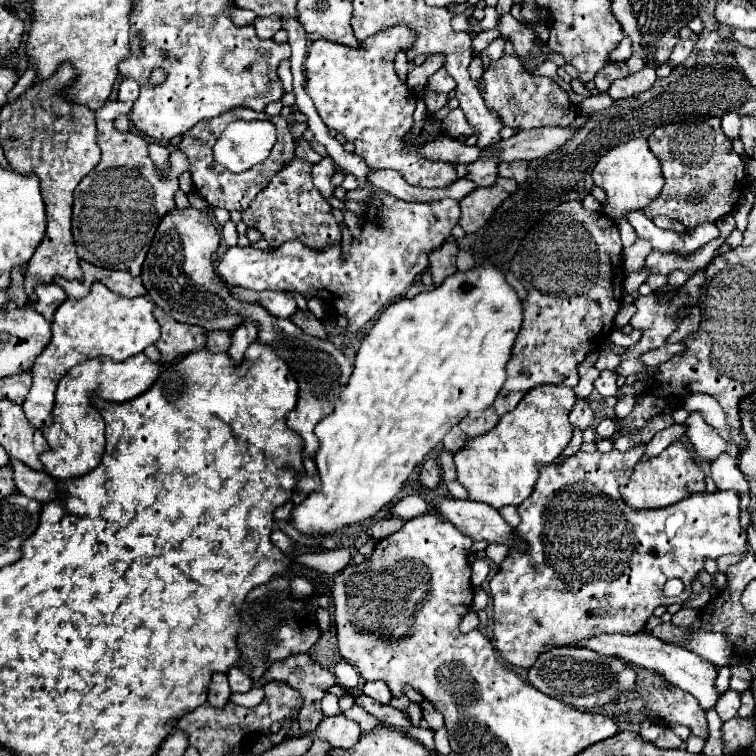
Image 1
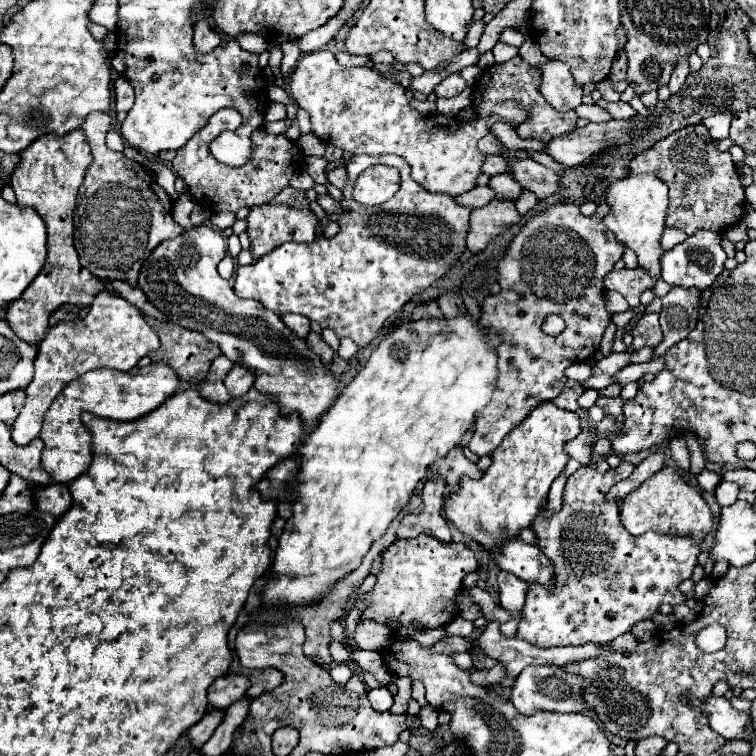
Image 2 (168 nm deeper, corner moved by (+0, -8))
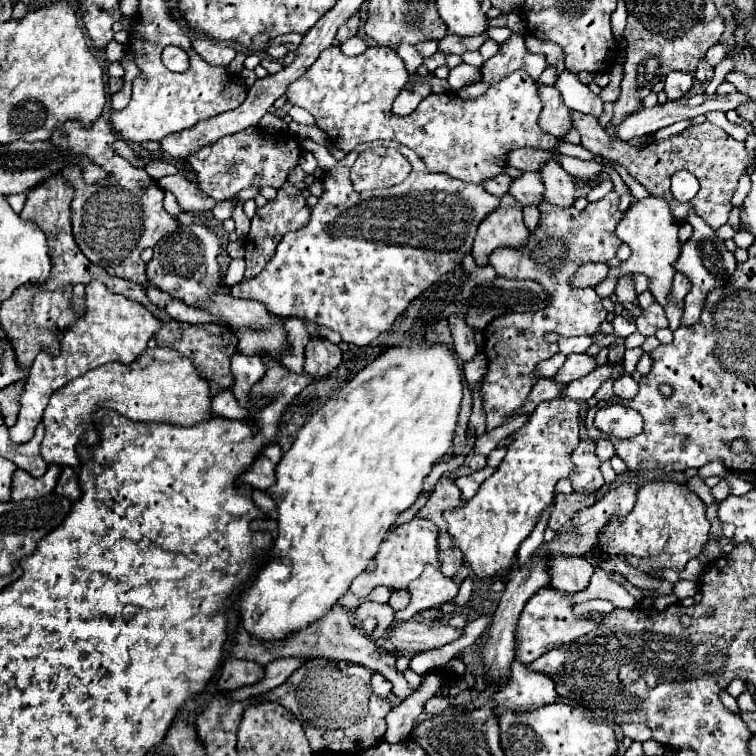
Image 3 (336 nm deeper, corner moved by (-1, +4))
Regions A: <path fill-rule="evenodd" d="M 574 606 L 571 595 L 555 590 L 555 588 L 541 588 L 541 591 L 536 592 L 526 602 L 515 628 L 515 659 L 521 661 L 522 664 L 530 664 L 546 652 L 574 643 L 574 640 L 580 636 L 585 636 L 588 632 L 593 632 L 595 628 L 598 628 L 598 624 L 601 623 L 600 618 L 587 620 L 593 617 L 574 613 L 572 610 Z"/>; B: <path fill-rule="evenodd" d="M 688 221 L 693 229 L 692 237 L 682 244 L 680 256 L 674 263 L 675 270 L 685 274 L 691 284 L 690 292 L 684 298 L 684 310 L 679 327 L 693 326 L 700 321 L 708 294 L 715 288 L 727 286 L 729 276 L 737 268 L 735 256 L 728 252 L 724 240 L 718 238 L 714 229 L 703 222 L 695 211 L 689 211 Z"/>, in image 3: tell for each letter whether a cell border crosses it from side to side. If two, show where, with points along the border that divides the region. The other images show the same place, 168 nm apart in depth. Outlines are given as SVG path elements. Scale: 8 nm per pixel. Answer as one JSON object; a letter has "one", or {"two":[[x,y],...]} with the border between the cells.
{"A":"one","B":"one"}

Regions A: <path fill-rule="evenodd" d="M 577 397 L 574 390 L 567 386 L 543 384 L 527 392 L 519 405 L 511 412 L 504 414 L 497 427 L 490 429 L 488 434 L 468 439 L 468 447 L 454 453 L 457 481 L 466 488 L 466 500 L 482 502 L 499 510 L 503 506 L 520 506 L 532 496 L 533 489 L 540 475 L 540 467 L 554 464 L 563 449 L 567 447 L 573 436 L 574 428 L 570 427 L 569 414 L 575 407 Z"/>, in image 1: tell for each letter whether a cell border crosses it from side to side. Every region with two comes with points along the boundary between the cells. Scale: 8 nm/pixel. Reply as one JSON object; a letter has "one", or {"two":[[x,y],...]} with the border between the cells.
{"A":"one"}

